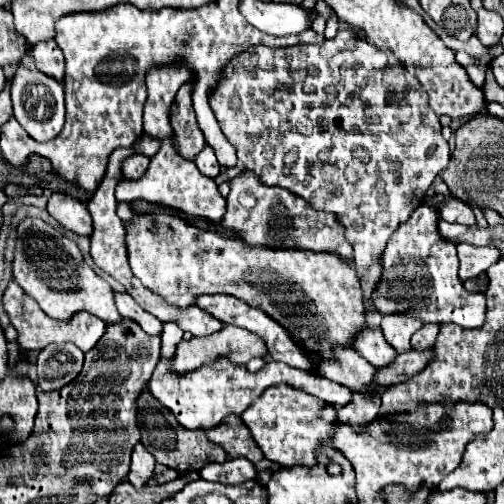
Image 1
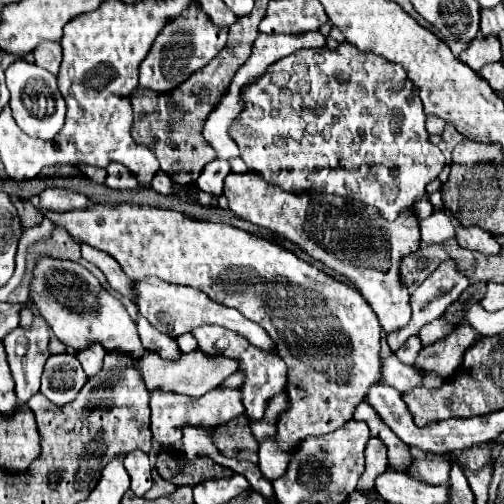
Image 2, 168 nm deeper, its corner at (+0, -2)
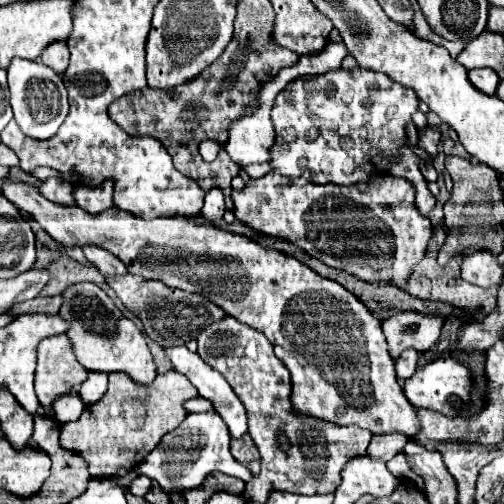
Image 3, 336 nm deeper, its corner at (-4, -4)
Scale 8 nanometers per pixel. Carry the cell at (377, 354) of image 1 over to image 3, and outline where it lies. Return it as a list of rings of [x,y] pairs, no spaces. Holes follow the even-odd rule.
[[[441,356],[421,368],[415,370],[415,374],[411,378],[405,380],[405,386],[403,386],[403,392],[407,396],[407,400],[413,404],[413,406],[419,406],[419,408],[431,408],[431,410],[437,410],[437,412],[443,412],[443,414],[457,414],[453,408],[451,408],[451,400],[463,400],[465,404],[469,402],[469,392],[471,392],[471,374],[465,366],[461,366],[457,360],[453,360],[451,356]]]

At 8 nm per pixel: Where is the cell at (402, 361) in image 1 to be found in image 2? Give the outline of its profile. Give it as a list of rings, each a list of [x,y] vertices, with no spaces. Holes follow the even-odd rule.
[[[461,320],[447,338],[441,338],[439,342],[423,348],[415,366],[427,372],[439,372],[443,378],[449,378],[461,366],[467,346],[479,342],[479,338],[483,336],[467,320]]]

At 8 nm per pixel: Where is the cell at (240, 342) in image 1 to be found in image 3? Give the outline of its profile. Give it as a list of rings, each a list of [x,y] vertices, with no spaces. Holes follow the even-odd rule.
[[[177,370],[159,372],[151,384],[137,384],[127,372],[109,374],[107,394],[87,406],[79,420],[61,426],[61,444],[67,450],[77,450],[89,462],[93,478],[115,474],[117,468],[135,468],[163,438],[175,430],[187,416],[185,402],[197,398],[199,392]]]

